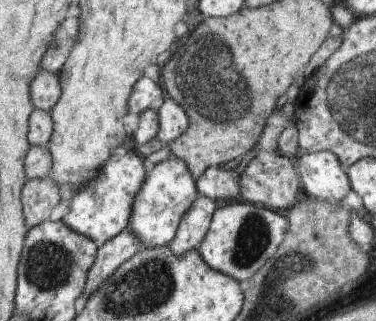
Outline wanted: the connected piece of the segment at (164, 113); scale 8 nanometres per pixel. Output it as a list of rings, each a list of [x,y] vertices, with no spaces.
[[[165,97],[161,106],[155,111],[158,113],[158,131],[155,138],[162,145],[170,143],[188,127],[185,110],[171,98]]]

